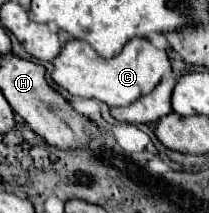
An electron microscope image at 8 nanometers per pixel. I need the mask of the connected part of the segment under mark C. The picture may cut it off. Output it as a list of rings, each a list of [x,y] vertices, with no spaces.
[[[79,39],[67,41],[61,53],[53,59],[53,81],[67,89],[71,95],[89,97],[107,103],[109,107],[121,107],[135,103],[135,99],[149,95],[157,87],[163,75],[171,73],[171,59],[165,51],[155,49],[147,39],[131,39],[123,51],[111,59],[99,57],[87,43]]]

